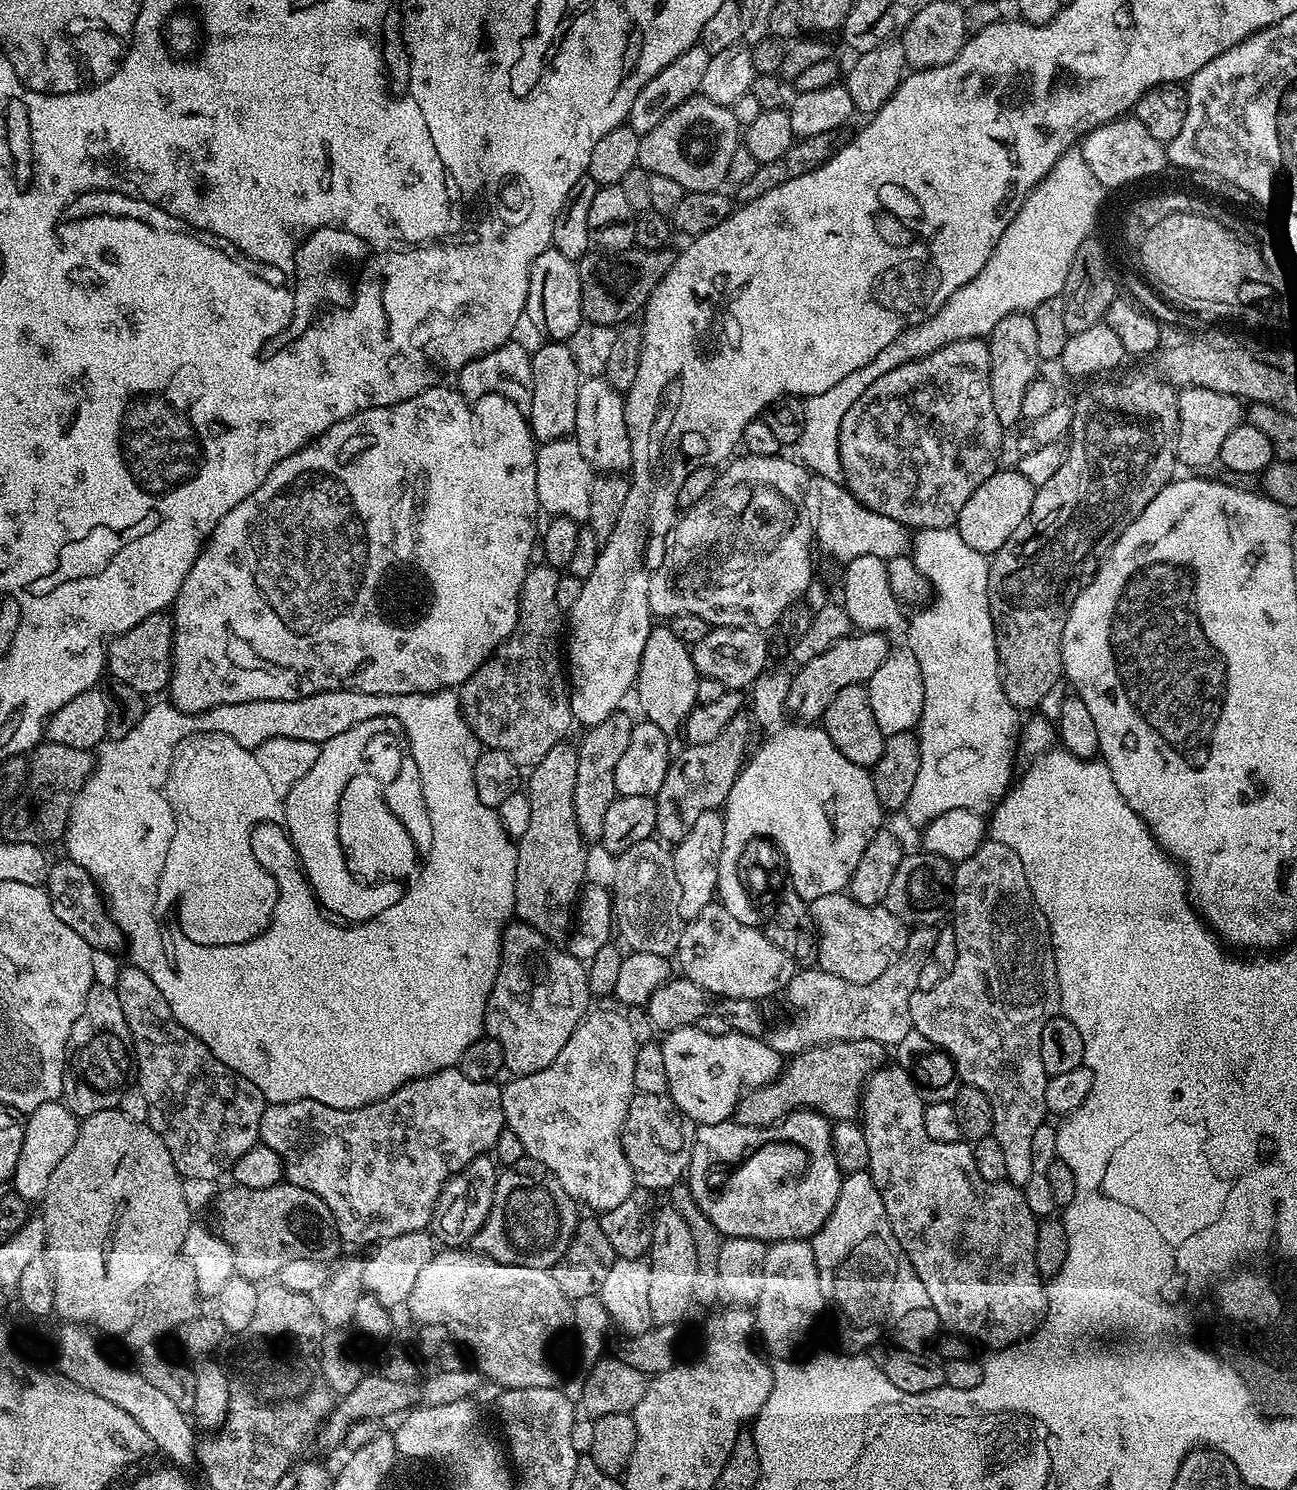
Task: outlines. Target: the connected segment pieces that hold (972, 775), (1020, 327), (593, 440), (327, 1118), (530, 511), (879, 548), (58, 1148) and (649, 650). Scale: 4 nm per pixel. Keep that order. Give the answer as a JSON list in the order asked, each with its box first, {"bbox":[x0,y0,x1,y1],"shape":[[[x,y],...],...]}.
[{"bbox":[906,527,1022,826],"shape":[[[955,527],[919,529],[915,533],[910,556],[916,568],[927,577],[936,597],[932,605],[917,611],[913,620],[911,617],[906,632],[928,632],[928,624],[924,624],[924,620],[940,616],[940,612],[944,612],[944,604],[956,604],[956,616],[948,616],[948,620],[956,620],[956,624],[952,624],[952,628],[944,628],[948,636],[936,636],[936,640],[932,640],[932,636],[906,640],[906,644],[920,644],[920,648],[916,648],[913,654],[914,658],[918,658],[918,666],[924,675],[924,695],[927,697],[924,712],[918,718],[918,736],[926,746],[920,750],[920,769],[918,778],[914,778],[914,790],[910,790],[906,813],[910,823],[925,826],[955,808],[976,810],[980,808],[979,804],[992,804],[1007,790],[1012,780],[1012,763],[1018,757],[1022,720],[1016,717],[1019,716],[1018,709],[1008,701],[1004,693],[1000,655],[996,653],[995,639],[988,638],[981,644],[976,641],[976,607],[982,604],[982,582],[988,578],[989,557],[966,546]]]},{"bbox":[987,312,1042,430],"shape":[[[1015,312],[998,326],[994,326],[991,336],[987,337],[988,352],[992,355],[988,367],[990,369],[990,390],[994,398],[994,412],[998,414],[1001,429],[1008,430],[1022,420],[1022,398],[1032,383],[1041,375],[1042,361],[1036,355],[1038,350],[1038,330],[1036,321],[1029,313]]]},{"bbox":[576,375,632,474],"shape":[[[603,375],[589,376],[576,389],[576,431],[578,450],[591,468],[600,474],[624,474],[632,466],[632,443],[624,413],[625,397]]]},{"bbox":[259,1066,505,1246],"shape":[[[453,1066],[443,1068],[440,1072],[432,1072],[429,1076],[419,1076],[417,1080],[410,1080],[401,1088],[395,1088],[388,1096],[382,1097],[381,1100],[375,1100],[373,1104],[363,1104],[361,1108],[335,1108],[313,1100],[268,1104],[262,1114],[259,1143],[270,1146],[270,1150],[274,1150],[274,1154],[278,1154],[278,1158],[284,1160],[284,1175],[287,1183],[302,1186],[306,1190],[318,1194],[318,1198],[322,1198],[322,1202],[326,1202],[336,1223],[336,1232],[345,1245],[348,1243],[376,1246],[395,1236],[425,1231],[437,1215],[438,1205],[441,1203],[440,1195],[444,1192],[444,1183],[455,1172],[463,1173],[474,1158],[491,1153],[505,1128],[501,1085],[491,1080],[470,1082],[470,1078],[466,1078],[466,1074],[462,1074],[459,1067]]]},{"bbox":[170,386,538,714],"shape":[[[433,386],[424,392],[419,392],[414,398],[392,404],[389,408],[367,408],[365,412],[355,412],[350,418],[330,426],[318,437],[317,440],[307,444],[305,448],[299,448],[294,454],[290,454],[266,478],[262,486],[254,494],[250,494],[230,514],[226,514],[218,522],[218,526],[208,537],[203,548],[196,555],[194,566],[186,574],[182,586],[178,590],[174,607],[170,615],[174,625],[172,634],[172,678],[170,681],[171,703],[176,705],[180,712],[195,714],[197,712],[209,712],[223,704],[245,704],[251,700],[301,700],[307,696],[313,696],[319,692],[334,692],[337,690],[351,690],[353,692],[369,692],[371,696],[405,696],[415,692],[438,692],[441,690],[456,690],[461,684],[468,681],[481,664],[492,655],[492,651],[498,647],[509,634],[516,628],[516,619],[520,617],[520,587],[526,578],[530,567],[528,559],[532,556],[532,543],[538,540],[538,524],[536,528],[536,512],[538,505],[536,498],[535,474],[536,454],[538,444],[532,438],[532,430],[528,426],[528,418],[521,412],[520,407],[501,396],[483,396],[477,400],[468,401],[460,395],[455,387],[439,388]]]},{"bbox":[814,480,910,562],"shape":[[[820,480],[818,486],[820,489],[815,489],[814,496],[820,499],[820,508],[818,504],[818,515],[814,520],[814,536],[820,544],[833,556],[834,559],[840,562],[847,562],[859,555],[876,555],[878,558],[888,561],[895,556],[903,556],[910,548],[910,532],[903,524],[894,522],[890,518],[886,518],[877,512],[871,512],[868,508],[863,508],[861,504],[852,497],[852,493],[840,480]]]},{"bbox":[11,1100,79,1204],"shape":[[[51,1100],[35,1108],[27,1115],[24,1128],[22,1154],[11,1179],[13,1191],[30,1204],[47,1195],[49,1180],[55,1166],[72,1149],[79,1136],[79,1117],[75,1116],[61,1101]]]},{"bbox":[636,624,700,735],"shape":[[[666,624],[653,625],[643,647],[640,669],[637,672],[636,695],[646,714],[645,719],[671,735],[687,721],[697,705],[697,682],[700,679],[693,664],[691,651],[680,639],[675,638]]]}]

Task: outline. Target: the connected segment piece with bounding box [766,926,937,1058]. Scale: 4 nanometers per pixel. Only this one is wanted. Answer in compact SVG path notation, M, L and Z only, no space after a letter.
M932 926L913 927L909 931L906 946L900 951L900 957L869 984L847 984L842 978L812 966L797 971L786 989L786 997L788 996L789 1002L792 1003L796 1017L789 1024L780 1024L772 1033L767 1033L768 1044L784 1058L833 1040L873 1040L885 1046L900 1044L902 1038L906 1038L906 1034L913 1031L910 998L920 988L920 971L922 966L926 966L928 955L934 950L936 933L937 929Z

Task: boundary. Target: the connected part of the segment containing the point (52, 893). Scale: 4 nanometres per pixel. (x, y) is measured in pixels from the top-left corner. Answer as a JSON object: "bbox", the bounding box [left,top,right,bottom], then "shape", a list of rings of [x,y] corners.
{"bbox":[46,858,126,950],"shape":[[[61,858],[47,869],[46,891],[50,902],[54,906],[54,914],[70,926],[78,934],[82,934],[84,941],[94,950],[100,948],[116,948],[125,943],[126,937],[120,930],[119,924],[112,919],[111,911],[92,875],[74,861]]]}

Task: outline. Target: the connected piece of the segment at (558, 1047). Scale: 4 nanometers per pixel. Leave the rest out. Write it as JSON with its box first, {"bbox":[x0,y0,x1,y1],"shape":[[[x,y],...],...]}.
{"bbox":[484,942,590,1077],"shape":[[[518,942],[503,949],[500,958],[500,969],[496,975],[496,981],[492,987],[492,993],[488,999],[488,1009],[484,1015],[487,1035],[493,1036],[502,1046],[504,1055],[504,1067],[513,1077],[529,1076],[538,1070],[546,1070],[558,1054],[562,1054],[562,1046],[570,1042],[570,1034],[574,1034],[576,1028],[574,1022],[581,1022],[583,1017],[590,1011],[590,993],[588,984],[574,982],[574,1004],[572,1010],[568,1008],[568,1014],[564,1016],[554,1016],[554,1014],[544,1014],[546,1012],[546,1002],[552,996],[552,984],[548,988],[530,988],[528,984],[524,986],[522,976],[518,978],[518,964],[516,964],[516,952]]]}

